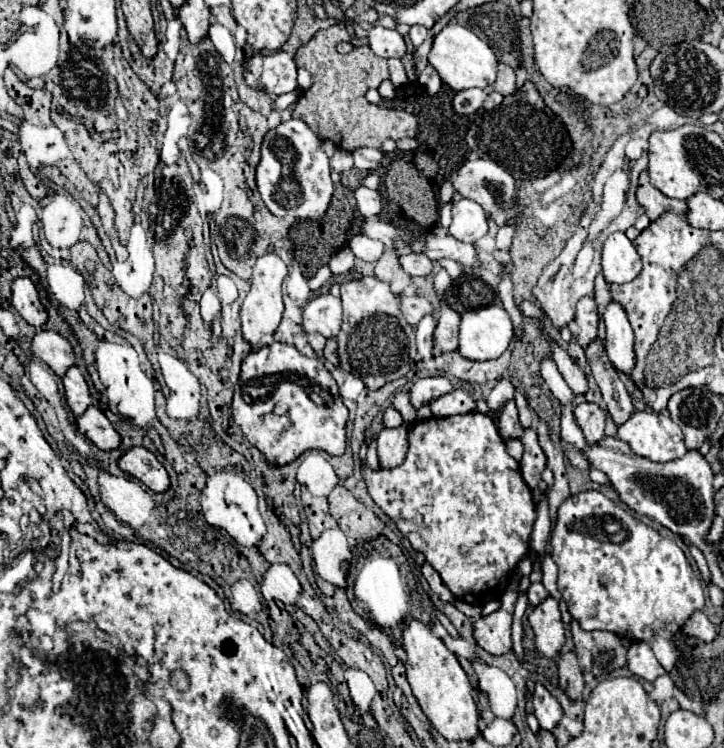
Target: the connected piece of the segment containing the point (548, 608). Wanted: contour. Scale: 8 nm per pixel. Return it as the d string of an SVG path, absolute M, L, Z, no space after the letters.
M548 596L542 600L528 616L528 622L534 630L534 646L536 650L546 656L556 660L560 654L560 648L564 644L564 624L560 616L560 606L558 600Z

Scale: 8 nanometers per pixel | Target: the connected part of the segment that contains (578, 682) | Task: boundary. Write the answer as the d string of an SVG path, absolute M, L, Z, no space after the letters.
M566 652L558 660L558 678L560 678L560 688L566 692L566 696L574 702L582 700L584 692L584 678L582 670L578 666L578 658L574 652Z

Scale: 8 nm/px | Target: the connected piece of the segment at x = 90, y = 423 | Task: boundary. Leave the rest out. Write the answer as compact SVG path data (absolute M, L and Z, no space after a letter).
M88 406L86 412L78 416L74 422L78 430L86 438L90 438L100 450L114 450L120 446L118 432L112 428L110 420L96 406Z

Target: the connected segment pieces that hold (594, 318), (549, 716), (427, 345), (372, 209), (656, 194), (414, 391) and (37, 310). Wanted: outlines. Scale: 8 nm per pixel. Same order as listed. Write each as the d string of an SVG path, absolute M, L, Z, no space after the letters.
M584 296L576 308L576 324L580 326L578 344L586 348L598 336L598 306L594 296Z
M536 684L532 702L534 702L534 716L538 718L540 728L552 732L558 726L558 722L562 720L560 704L556 702L556 698L542 684Z
M424 316L416 326L416 348L422 356L432 356L432 334L434 334L436 320L432 316Z
M358 186L354 190L354 196L356 196L356 204L358 204L358 210L362 212L362 216L370 218L382 210L382 198L376 190L370 190L366 186Z
M646 170L640 174L640 184L638 184L636 198L638 198L638 204L644 206L644 210L646 210L646 214L648 214L650 220L658 218L658 216L664 214L664 212L684 214L684 212L688 210L688 204L686 204L684 200L668 198L668 196L664 196L660 190L656 190L656 188L650 184L650 178L648 178L648 172L646 172Z
M446 376L422 378L422 380L414 382L414 386L410 388L410 402L414 408L420 408L420 406L430 404L432 400L436 400L448 392L452 392L452 384Z
M16 278L16 280L12 280L10 302L20 312L20 316L28 324L32 324L36 328L40 328L46 322L46 318L48 318L44 306L40 304L36 286L34 286L34 282L30 278Z

